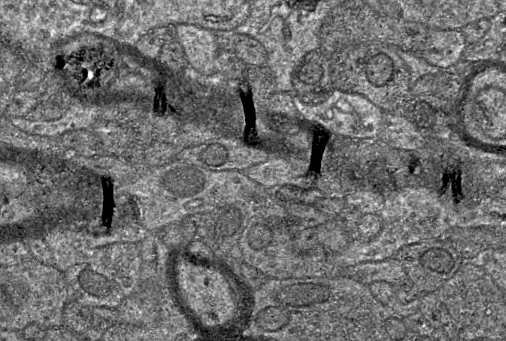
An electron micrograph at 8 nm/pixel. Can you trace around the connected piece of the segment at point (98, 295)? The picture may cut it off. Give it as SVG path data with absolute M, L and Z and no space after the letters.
M117 243L98 249L90 258L67 269L64 274L68 301L83 306L117 309L121 302L138 291L141 257L138 243Z

